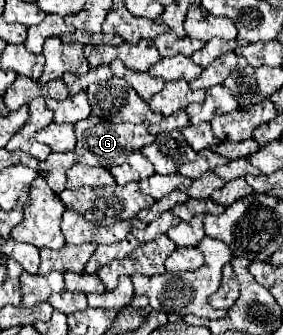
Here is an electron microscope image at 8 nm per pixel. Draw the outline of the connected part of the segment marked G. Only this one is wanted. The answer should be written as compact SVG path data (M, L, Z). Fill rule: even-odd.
M89 115L87 119L75 123L75 133L77 133L75 153L81 157L81 163L91 167L105 167L105 169L121 165L123 161L127 161L129 153L155 141L155 135L147 133L147 125L111 123L111 121L103 121L97 115Z

